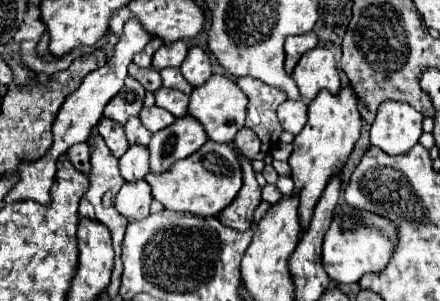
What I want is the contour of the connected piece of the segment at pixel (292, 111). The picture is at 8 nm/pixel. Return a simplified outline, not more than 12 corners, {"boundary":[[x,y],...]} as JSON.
{"boundary":[[286,99],[278,107],[282,129],[298,135],[306,123],[306,103]]}

